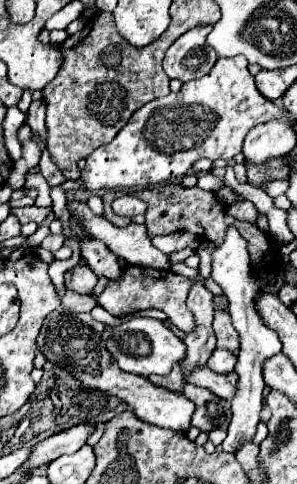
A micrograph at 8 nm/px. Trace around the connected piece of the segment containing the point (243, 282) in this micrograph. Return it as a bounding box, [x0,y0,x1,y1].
[211,227,281,453]

